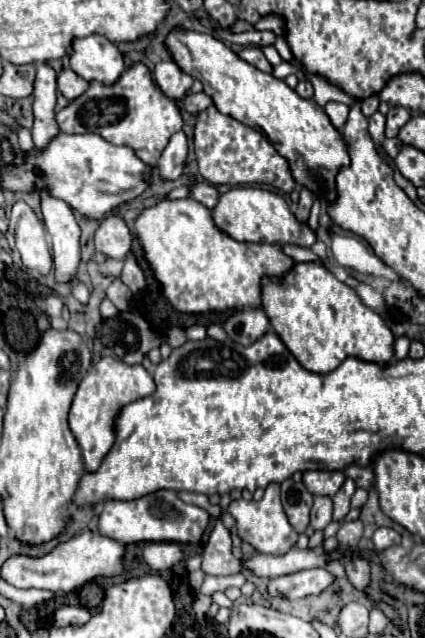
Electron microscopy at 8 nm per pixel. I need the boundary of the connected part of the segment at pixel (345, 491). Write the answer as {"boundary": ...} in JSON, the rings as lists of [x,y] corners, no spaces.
{"boundary":[[[346,479],[346,483],[340,487],[340,491],[332,497],[334,501],[334,515],[332,515],[332,521],[344,521],[344,517],[348,515],[350,511],[350,499],[356,491],[356,485],[352,479]]]}

